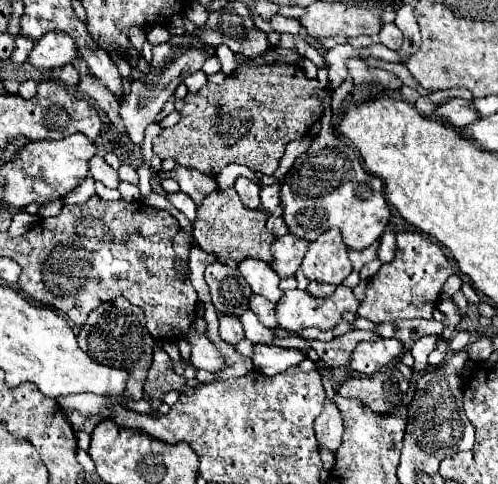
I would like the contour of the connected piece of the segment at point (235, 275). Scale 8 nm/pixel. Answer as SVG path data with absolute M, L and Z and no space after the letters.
M213 261L205 269L205 281L219 315L241 317L249 309L249 297L253 295L253 291L239 269Z

